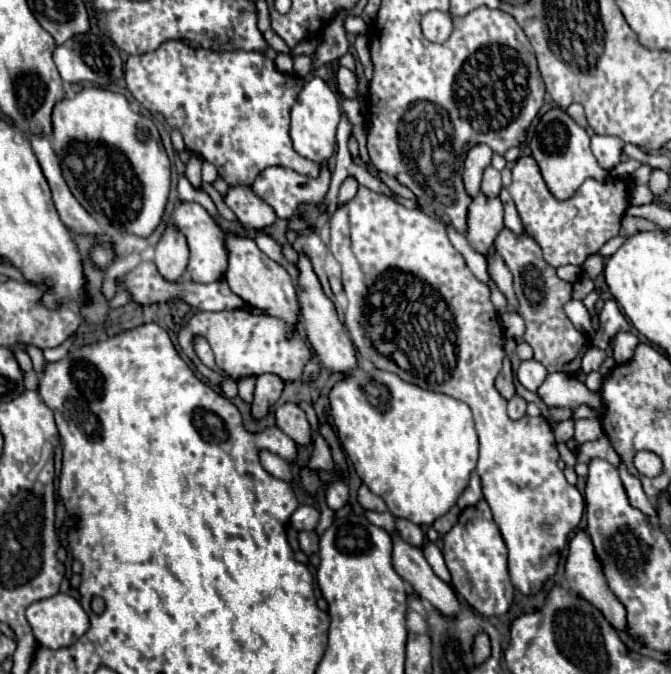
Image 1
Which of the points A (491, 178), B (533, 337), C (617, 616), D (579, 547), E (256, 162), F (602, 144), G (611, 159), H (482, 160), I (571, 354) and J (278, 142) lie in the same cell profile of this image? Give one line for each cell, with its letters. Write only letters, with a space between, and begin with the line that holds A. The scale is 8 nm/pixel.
A
B I
C D
E J
F G
H

